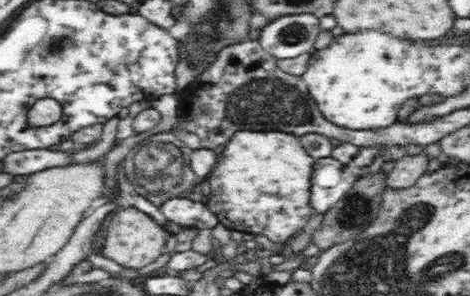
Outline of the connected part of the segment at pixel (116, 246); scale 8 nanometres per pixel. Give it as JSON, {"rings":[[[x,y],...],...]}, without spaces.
{"rings":[[[124,206],[124,209],[119,213],[115,212],[115,217],[111,219],[111,225],[106,230],[103,255],[108,258],[111,257],[113,261],[117,261],[119,265],[123,265],[130,271],[145,269],[151,263],[155,263],[163,255],[163,249],[167,245],[168,235],[164,229],[161,229],[159,222],[155,218],[151,219],[147,212],[133,206]]]}

